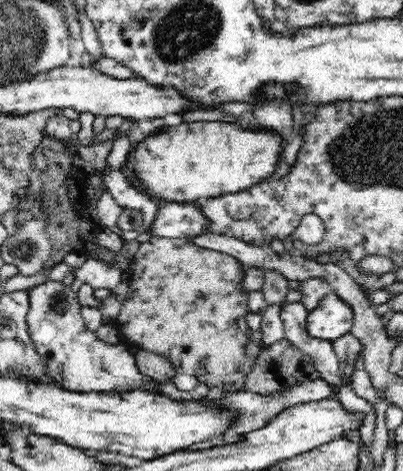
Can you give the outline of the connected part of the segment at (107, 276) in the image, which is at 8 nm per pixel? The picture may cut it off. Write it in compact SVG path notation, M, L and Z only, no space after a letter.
M90 257L81 267L76 268L74 276L80 281L80 285L88 283L94 288L107 288L113 289L124 279L126 276L121 274L118 264L114 265L112 269L108 269L102 262L94 261Z

